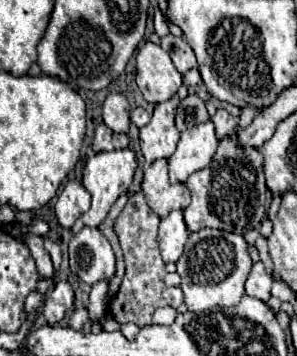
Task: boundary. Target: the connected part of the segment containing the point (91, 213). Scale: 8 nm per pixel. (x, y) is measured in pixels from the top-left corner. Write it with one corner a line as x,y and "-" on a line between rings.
120,149
120,151
104,151
104,153
96,153
94,157
90,157
84,165
84,173
82,173
82,185
86,187
86,191
92,197
92,205
90,209
84,213
72,226
73,234
77,234
85,226
97,227
108,217
110,207
114,205
114,201
130,187
132,177
136,171
136,155
130,149

